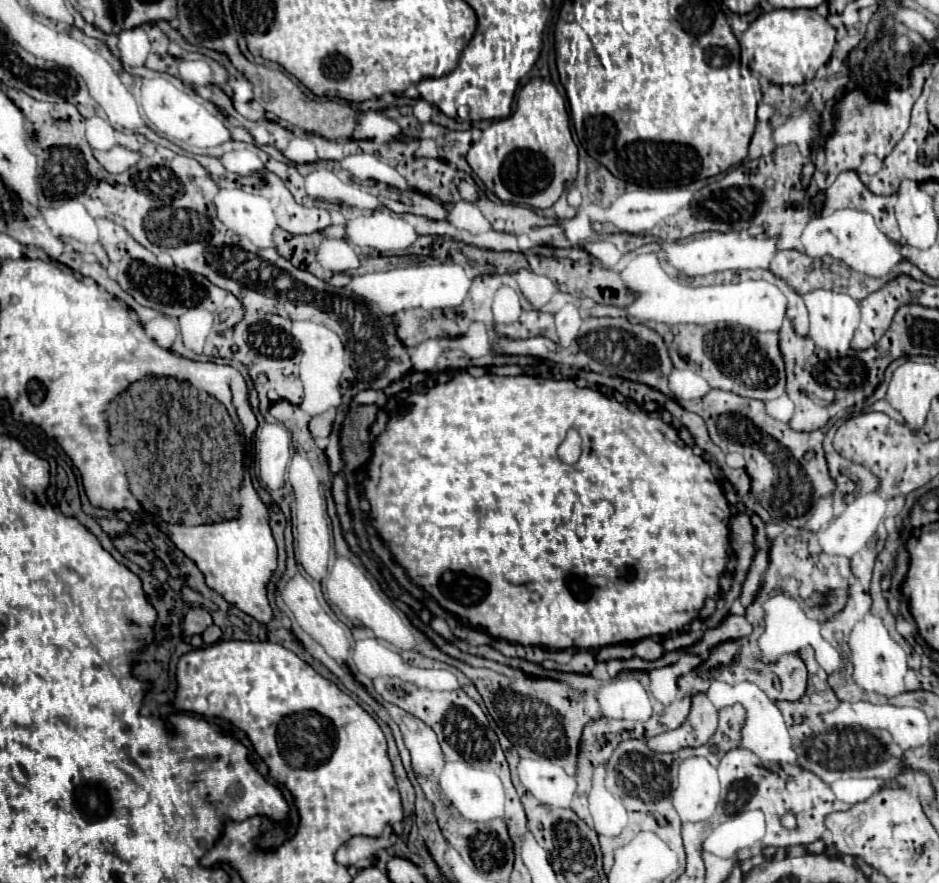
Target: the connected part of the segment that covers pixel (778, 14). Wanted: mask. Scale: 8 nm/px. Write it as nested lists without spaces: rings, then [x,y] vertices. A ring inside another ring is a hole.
[[[772,10],[758,16],[740,38],[742,58],[772,84],[802,84],[822,68],[836,46],[836,28],[816,10]]]

